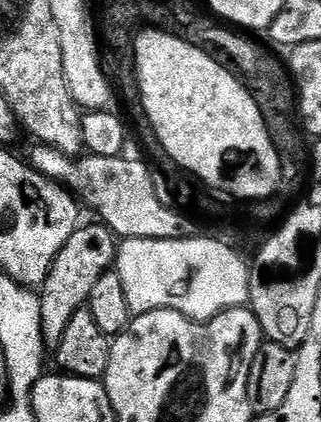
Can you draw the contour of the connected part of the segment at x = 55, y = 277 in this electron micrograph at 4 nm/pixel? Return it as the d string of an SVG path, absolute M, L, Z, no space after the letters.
M79 225L77 230L68 236L68 244L60 248L52 268L48 272L46 281L40 287L42 307L40 320L42 321L42 339L48 348L56 348L60 340L64 340L64 332L68 328L68 320L76 316L78 310L89 303L92 288L96 288L96 280L104 276L115 265L118 256L119 243L113 230L107 226Z

